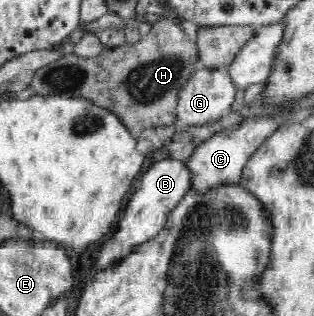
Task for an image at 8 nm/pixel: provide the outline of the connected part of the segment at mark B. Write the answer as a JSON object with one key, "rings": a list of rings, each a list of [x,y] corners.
{"rings":[[[165,158],[155,162],[141,178],[139,190],[129,200],[127,208],[122,213],[118,228],[113,236],[101,246],[93,265],[93,270],[109,268],[111,264],[127,256],[135,245],[154,237],[167,222],[168,215],[173,208],[188,194],[194,181],[194,172],[190,170],[188,162],[177,158]]]}

